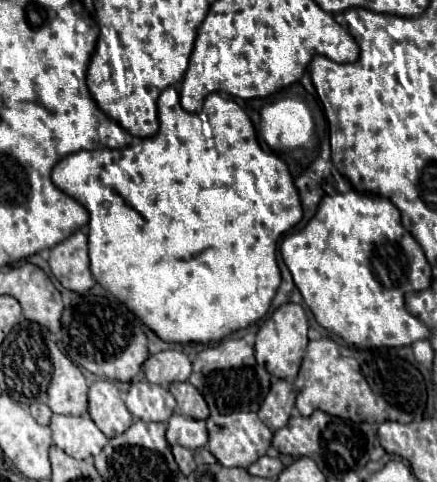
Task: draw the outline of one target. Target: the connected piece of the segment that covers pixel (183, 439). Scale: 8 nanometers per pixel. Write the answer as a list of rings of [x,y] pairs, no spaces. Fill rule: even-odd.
[[[173,413],[167,423],[167,441],[169,445],[183,445],[187,449],[199,449],[207,443],[205,421]]]

